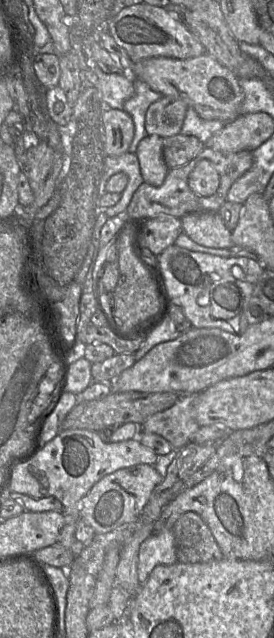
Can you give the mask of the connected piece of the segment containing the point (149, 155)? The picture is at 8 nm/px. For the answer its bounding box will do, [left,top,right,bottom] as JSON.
[135,134,169,187]

